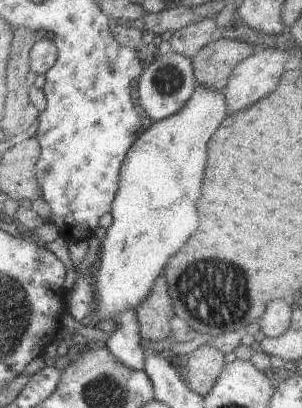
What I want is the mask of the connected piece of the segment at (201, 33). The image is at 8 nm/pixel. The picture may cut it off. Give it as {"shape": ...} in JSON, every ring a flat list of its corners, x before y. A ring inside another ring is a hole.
{"shape":[[215,17,195,23,191,28,185,27,172,34,169,40,173,52,185,55,192,59,205,45,207,45,213,32,217,28]]}

